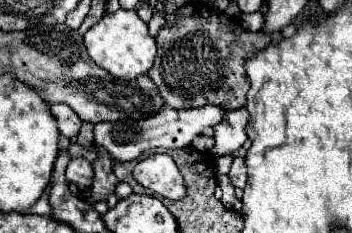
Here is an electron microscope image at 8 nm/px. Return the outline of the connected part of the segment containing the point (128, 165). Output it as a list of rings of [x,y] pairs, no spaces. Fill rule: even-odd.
[[[133,160],[133,162],[123,162],[123,164],[121,164],[121,162],[115,162],[113,172],[115,172],[117,180],[119,180],[119,182],[127,182],[127,184],[133,188],[133,192],[139,192],[139,194],[151,194],[151,190],[139,186],[139,184],[135,182],[135,178],[133,178],[133,168],[135,168],[135,164],[137,164],[137,160]]]

